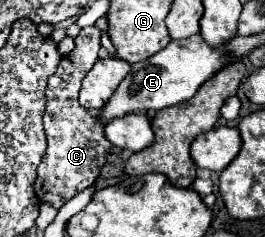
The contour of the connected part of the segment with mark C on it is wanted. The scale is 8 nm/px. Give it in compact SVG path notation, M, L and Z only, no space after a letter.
M96 25L82 27L80 35L76 37L74 51L68 53L66 57L70 63L59 63L56 73L48 79L48 87L46 87L48 105L44 115L48 149L38 165L38 179L34 189L40 201L52 203L52 207L56 209L60 209L66 201L70 201L86 187L94 185L100 167L104 165L106 155L112 149L112 145L104 137L104 127L96 123L96 117L92 117L84 107L78 105L80 81L96 63L98 49L100 49L100 29Z

